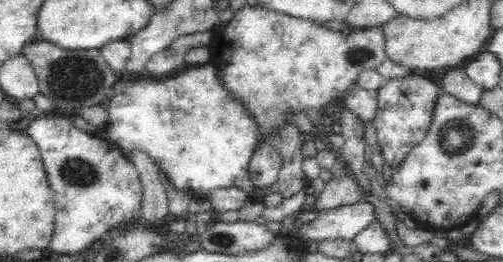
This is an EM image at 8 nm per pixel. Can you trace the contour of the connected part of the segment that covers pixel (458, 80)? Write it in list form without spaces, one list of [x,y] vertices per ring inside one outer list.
[[[455,68],[449,70],[441,80],[442,89],[457,98],[460,102],[469,103],[470,105],[479,105],[483,89],[478,84],[475,84],[465,72],[465,68]]]

